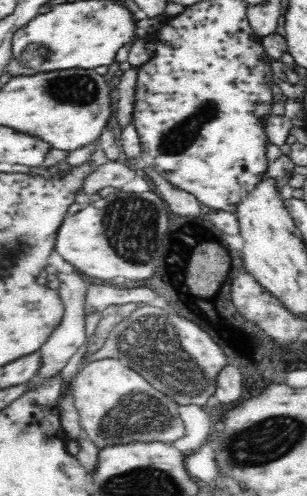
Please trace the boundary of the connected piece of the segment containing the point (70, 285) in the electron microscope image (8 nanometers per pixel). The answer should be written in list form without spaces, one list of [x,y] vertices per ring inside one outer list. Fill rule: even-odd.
[[[77,272],[70,274],[58,273],[58,278],[60,279],[61,285],[60,290],[57,291],[62,299],[62,304],[64,305],[62,318],[58,327],[53,330],[52,335],[46,340],[46,343],[42,345],[38,352],[41,355],[40,368],[36,370],[36,374],[24,384],[28,392],[34,392],[38,390],[42,384],[47,380],[50,380],[53,376],[60,374],[60,371],[66,363],[78,352],[80,346],[84,345],[87,340],[86,334],[86,322],[85,322],[85,296],[87,291],[87,282],[82,275]]]

